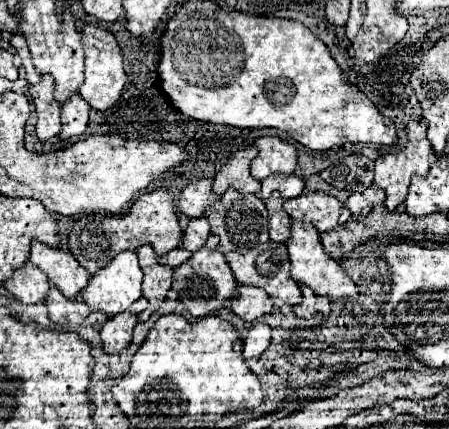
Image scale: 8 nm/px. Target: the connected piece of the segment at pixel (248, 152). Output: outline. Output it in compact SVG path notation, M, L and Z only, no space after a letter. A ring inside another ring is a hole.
M246 146L238 152L234 152L228 162L222 166L222 170L214 176L212 190L216 194L224 194L226 188L236 188L238 192L250 192L256 194L260 190L260 182L250 176L250 162L258 154L256 146Z

